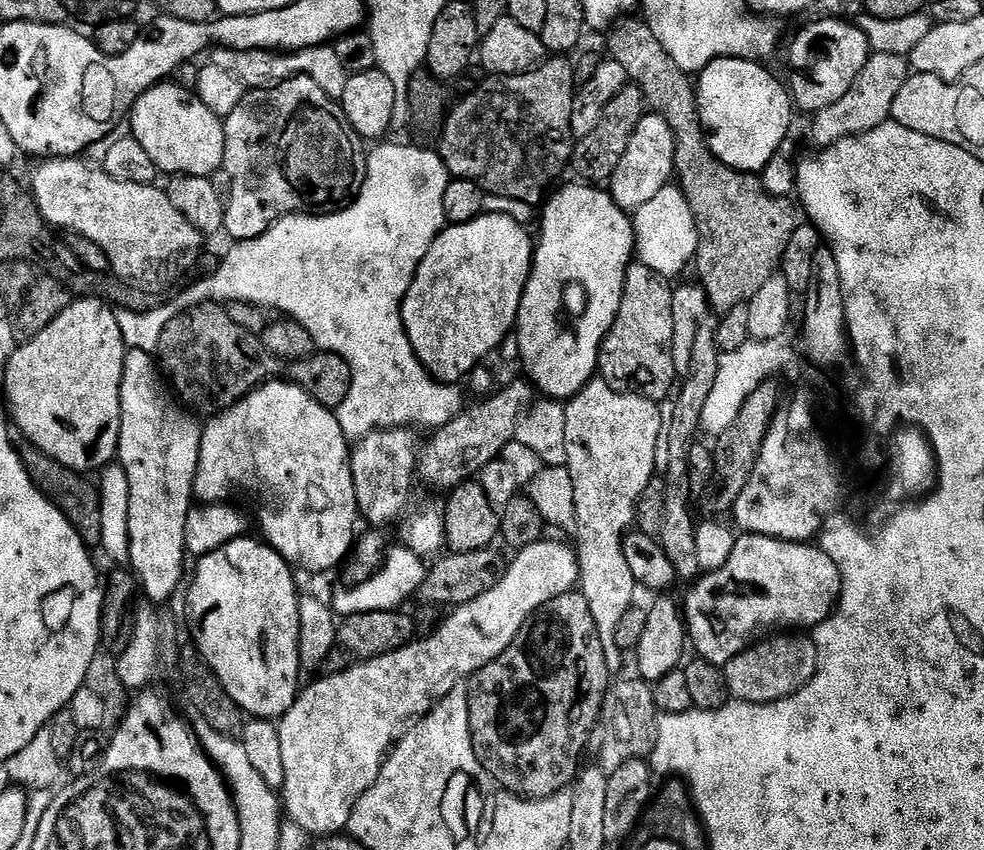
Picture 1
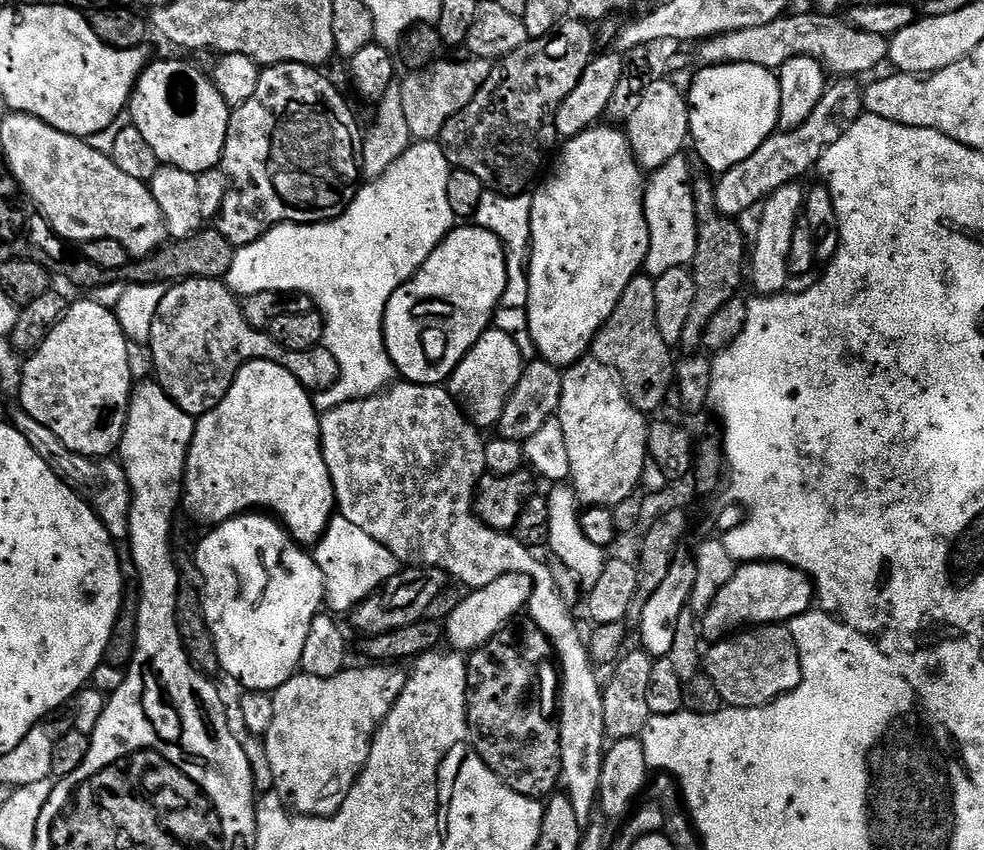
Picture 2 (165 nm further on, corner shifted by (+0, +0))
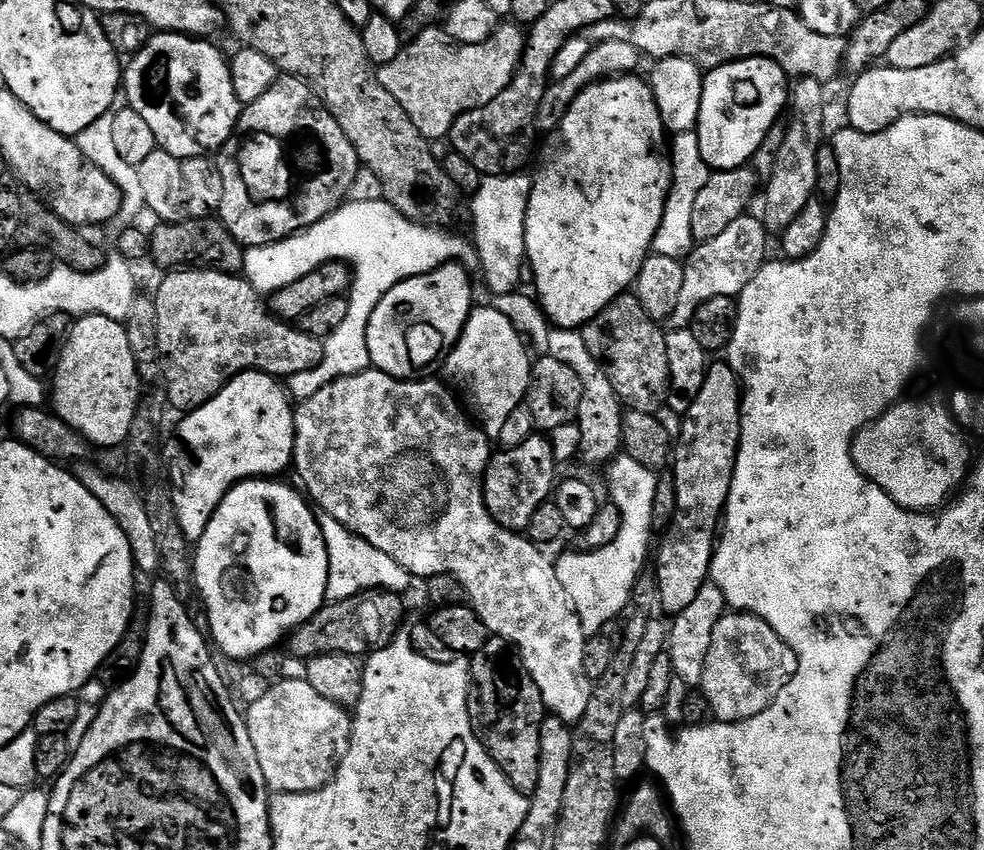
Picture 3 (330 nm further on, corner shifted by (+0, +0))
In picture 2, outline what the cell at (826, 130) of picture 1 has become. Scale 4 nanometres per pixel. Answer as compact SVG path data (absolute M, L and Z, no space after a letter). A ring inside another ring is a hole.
M844 78L833 83L825 92L822 102L806 118L802 126L793 132L777 131L746 162L738 162L729 172L723 173L715 181L716 208L721 216L739 218L744 210L755 203L765 201L782 186L803 181L808 171L815 169L820 163L825 148L828 148L850 127L854 121L860 119L865 111L862 88L855 79Z

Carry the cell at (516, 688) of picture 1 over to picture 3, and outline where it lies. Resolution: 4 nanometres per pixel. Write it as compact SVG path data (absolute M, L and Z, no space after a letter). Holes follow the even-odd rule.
M490 638L486 646L482 646L482 650L478 650L476 655L471 657L468 713L472 729L480 739L480 745L490 754L498 770L506 774L514 790L531 798L538 786L538 738L546 709L534 678L530 678L513 645L507 640Z

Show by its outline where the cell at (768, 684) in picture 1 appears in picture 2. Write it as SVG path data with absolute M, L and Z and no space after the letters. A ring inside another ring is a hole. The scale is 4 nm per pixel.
M766 624L752 626L739 634L733 634L723 640L715 641L712 648L702 660L703 671L718 686L721 701L730 708L761 708L767 704L775 704L777 693L788 688L791 692L802 682L802 662L798 654L798 646L784 624Z

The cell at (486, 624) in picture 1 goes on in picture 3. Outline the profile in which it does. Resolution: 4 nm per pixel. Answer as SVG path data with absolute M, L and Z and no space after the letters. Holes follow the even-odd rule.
M281 679L279 683L273 683L263 698L246 708L250 742L254 742L258 766L262 766L262 774L273 793L325 788L348 749L352 716L339 704L322 698L307 680Z

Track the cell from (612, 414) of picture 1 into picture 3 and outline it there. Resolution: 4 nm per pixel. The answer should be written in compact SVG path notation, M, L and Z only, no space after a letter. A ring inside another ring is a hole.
M553 327L548 355L558 358L558 362L566 362L566 366L570 366L570 370L574 370L574 374L580 379L582 396L580 410L575 418L575 423L579 424L581 430L579 455L588 464L607 465L615 460L621 451L622 422L624 421L622 405L616 396L614 386L610 386L610 378L606 378L594 354L590 354L583 331L575 328Z

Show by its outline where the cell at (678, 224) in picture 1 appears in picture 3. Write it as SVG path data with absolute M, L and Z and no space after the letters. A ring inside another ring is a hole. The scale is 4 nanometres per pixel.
M695 131L682 132L675 137L670 151L672 161L672 185L668 191L668 201L662 214L662 226L658 226L658 234L652 243L652 252L658 256L683 261L697 243L694 238L694 202L698 194L702 194L702 186L706 186L710 169L702 158L702 146Z

